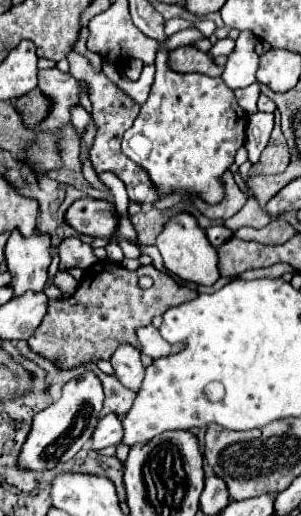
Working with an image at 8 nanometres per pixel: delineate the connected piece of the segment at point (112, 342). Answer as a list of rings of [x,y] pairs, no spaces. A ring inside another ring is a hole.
[[[95,263],[85,271],[77,291],[69,299],[49,299],[47,313],[27,343],[33,353],[53,361],[61,369],[97,363],[99,359],[109,361],[115,347],[123,343],[139,347],[139,339],[135,335],[139,327],[151,325],[153,317],[163,315],[163,311],[169,307],[177,307],[195,297],[197,293],[193,289],[179,287],[169,275],[157,271],[153,265],[143,265],[137,271],[129,271],[119,263]],[[143,275],[153,279],[151,289],[141,289],[137,285],[139,277]]]

